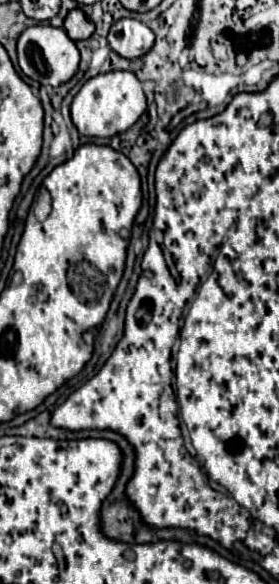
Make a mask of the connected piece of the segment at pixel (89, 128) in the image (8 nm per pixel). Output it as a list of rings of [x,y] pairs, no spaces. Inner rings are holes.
[[[109,71],[89,79],[71,103],[71,119],[81,135],[111,137],[127,131],[145,111],[145,93],[141,81],[131,71]]]

